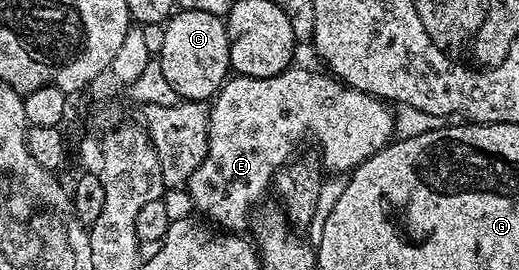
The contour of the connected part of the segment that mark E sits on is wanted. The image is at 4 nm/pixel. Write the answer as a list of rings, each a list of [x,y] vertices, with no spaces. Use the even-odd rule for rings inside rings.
[[[293,65],[281,75],[269,79],[236,75],[216,92],[208,112],[208,156],[198,169],[194,169],[186,184],[193,208],[201,211],[199,214],[205,220],[225,232],[244,233],[248,227],[248,206],[258,202],[267,187],[269,190],[276,168],[285,166],[293,158],[292,150],[307,135],[316,139],[320,155],[324,158],[323,166],[328,166],[332,173],[349,172],[368,160],[374,152],[388,146],[394,135],[393,108],[385,100],[349,87],[331,74],[323,74]]]

